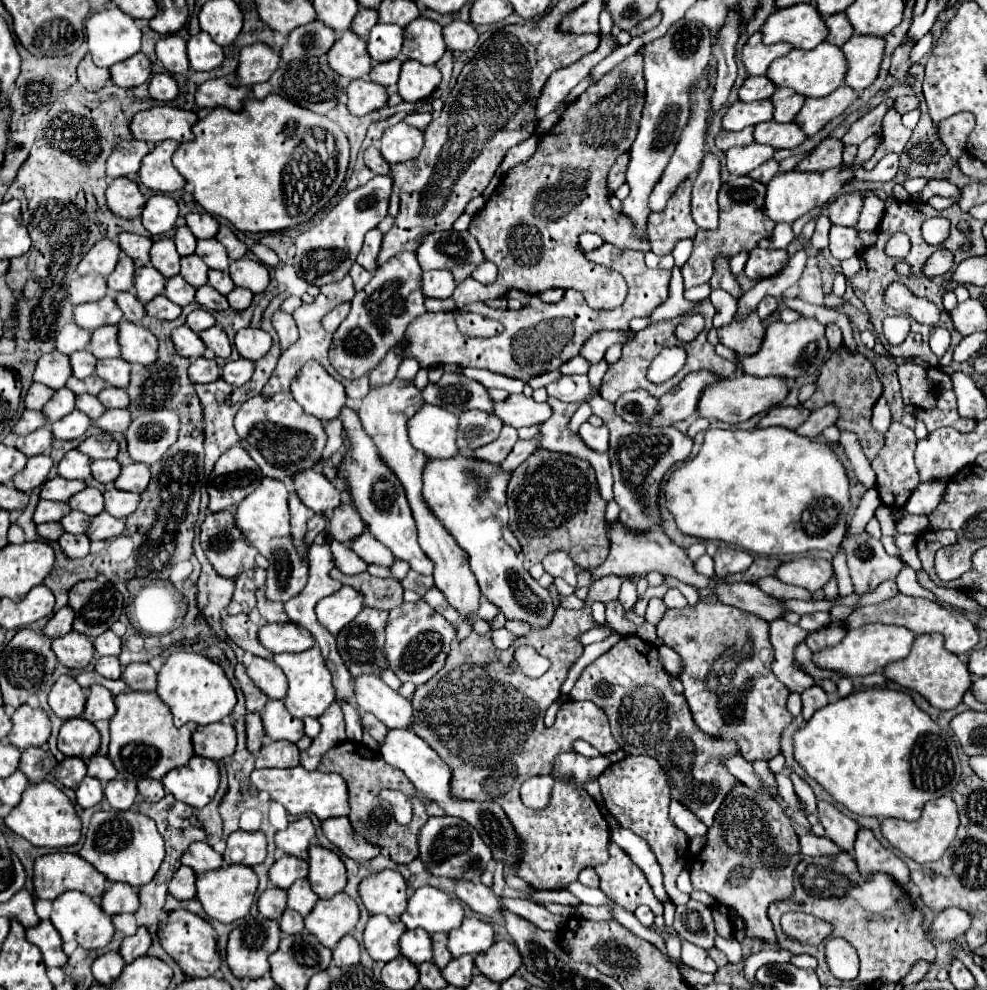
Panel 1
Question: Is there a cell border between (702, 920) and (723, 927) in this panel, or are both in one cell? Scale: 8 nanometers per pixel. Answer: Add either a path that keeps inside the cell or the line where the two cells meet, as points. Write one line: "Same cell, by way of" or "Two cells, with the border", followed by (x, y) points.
Two cells, with the border (712, 908), (712, 917), (714, 918), (717, 936)

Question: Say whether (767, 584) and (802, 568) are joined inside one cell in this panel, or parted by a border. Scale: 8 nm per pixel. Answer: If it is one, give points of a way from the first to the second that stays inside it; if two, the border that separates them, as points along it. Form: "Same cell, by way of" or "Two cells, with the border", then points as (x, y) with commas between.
Two cells, with the border (775, 576), (784, 583), (790, 585), (797, 585), (798, 587), (804, 587), (804, 589), (807, 589), (808, 591), (810, 591), (810, 593), (813, 594)

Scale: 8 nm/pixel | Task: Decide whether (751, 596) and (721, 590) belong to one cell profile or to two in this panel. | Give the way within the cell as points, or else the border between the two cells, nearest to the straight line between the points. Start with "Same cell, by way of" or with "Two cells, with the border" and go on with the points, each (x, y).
Same cell, by way of (736, 591)

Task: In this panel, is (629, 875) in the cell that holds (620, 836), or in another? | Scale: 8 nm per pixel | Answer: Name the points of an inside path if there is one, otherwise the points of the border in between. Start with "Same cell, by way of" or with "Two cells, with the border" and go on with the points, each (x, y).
Two cells, with the border (611, 842), (616, 843), (616, 845), (619, 845), (626, 851), (631, 862), (641, 869), (643, 876), (646, 876), (658, 901), (663, 904)

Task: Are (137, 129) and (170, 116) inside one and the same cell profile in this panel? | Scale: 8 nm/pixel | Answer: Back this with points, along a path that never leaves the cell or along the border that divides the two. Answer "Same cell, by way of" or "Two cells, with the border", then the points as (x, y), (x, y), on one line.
Same cell, by way of (154, 119)

